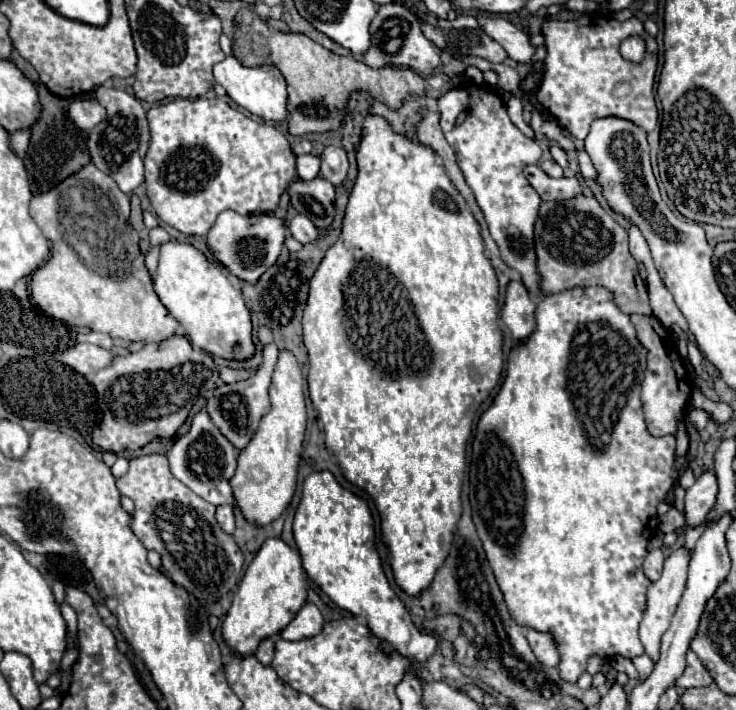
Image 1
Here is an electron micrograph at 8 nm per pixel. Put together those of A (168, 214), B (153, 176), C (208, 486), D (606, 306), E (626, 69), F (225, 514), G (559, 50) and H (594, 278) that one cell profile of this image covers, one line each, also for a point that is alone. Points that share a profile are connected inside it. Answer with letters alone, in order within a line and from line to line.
A B
C
D
E G
F
H

